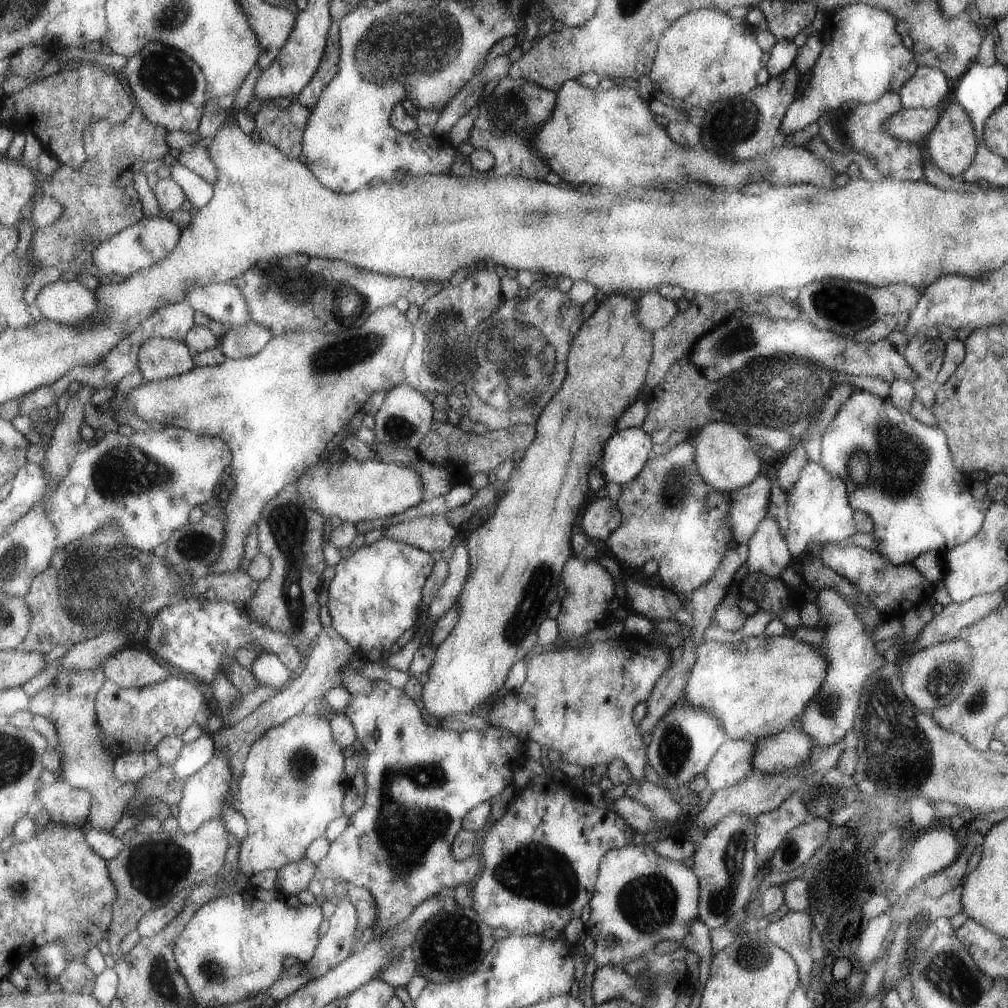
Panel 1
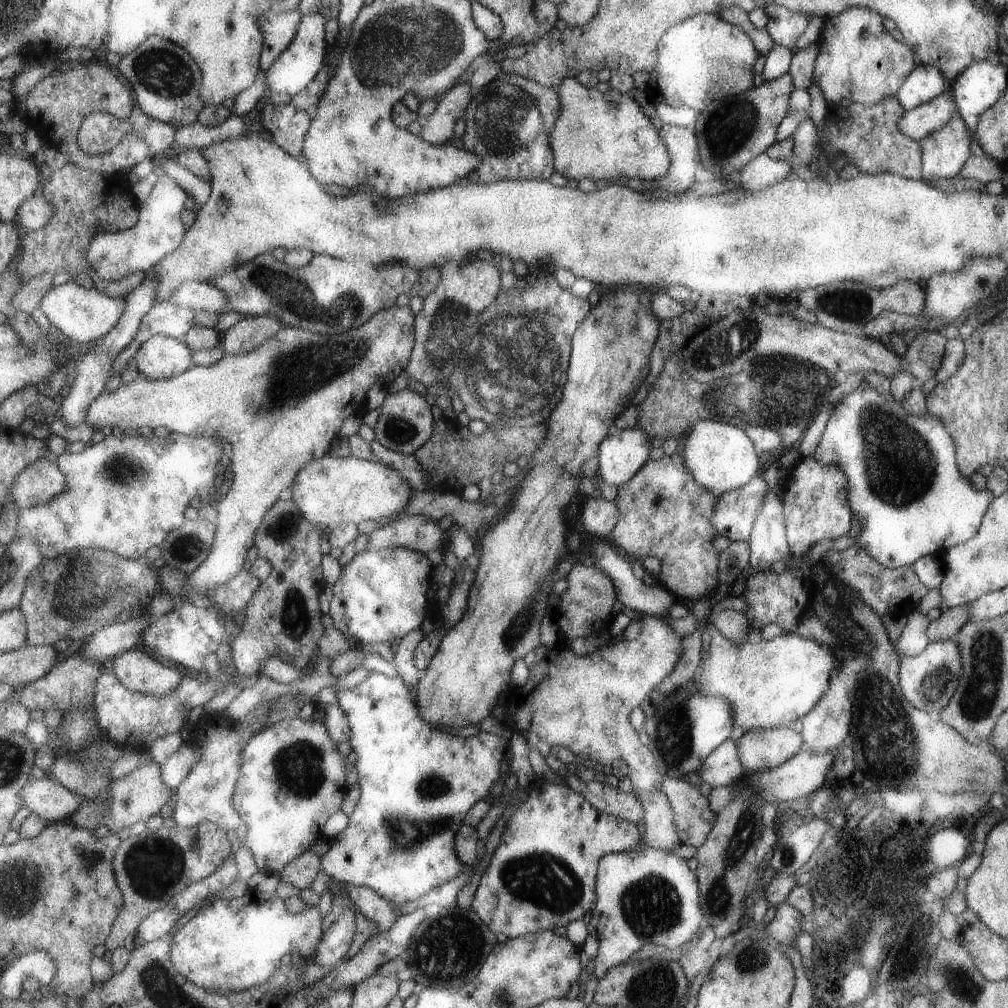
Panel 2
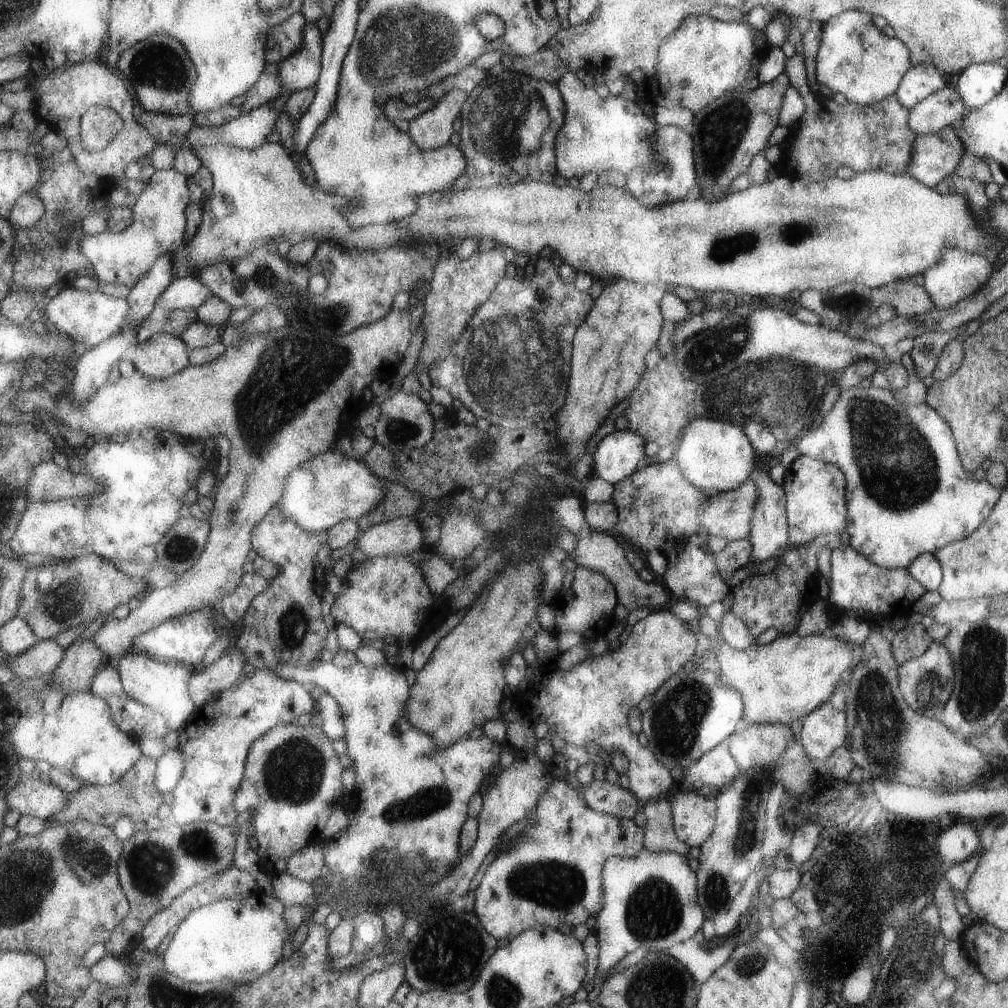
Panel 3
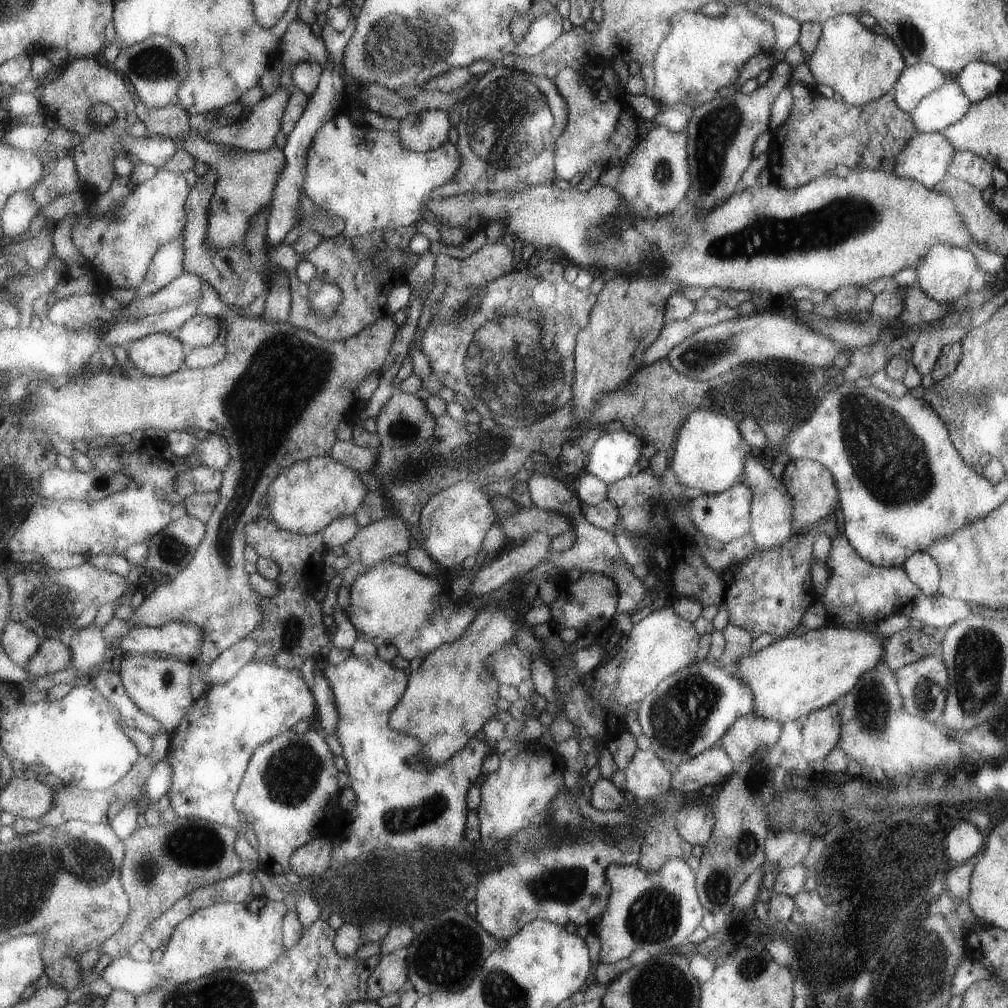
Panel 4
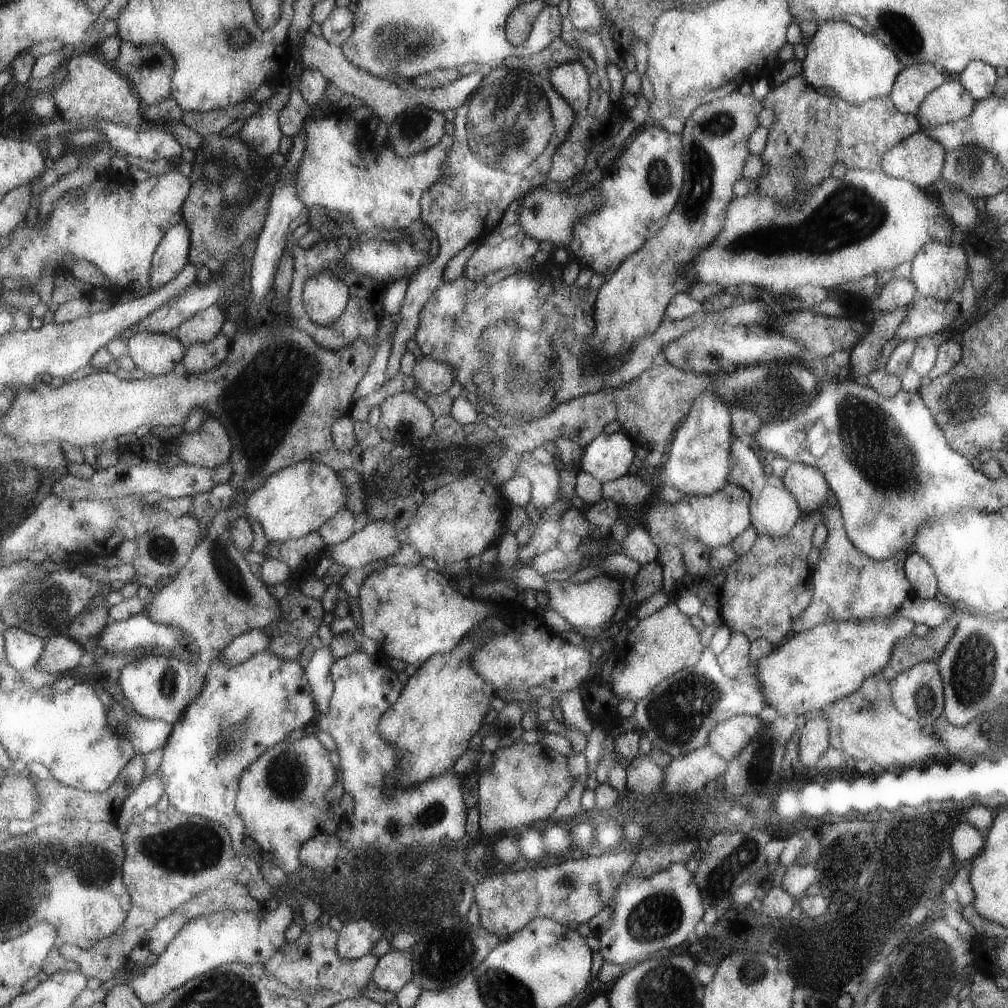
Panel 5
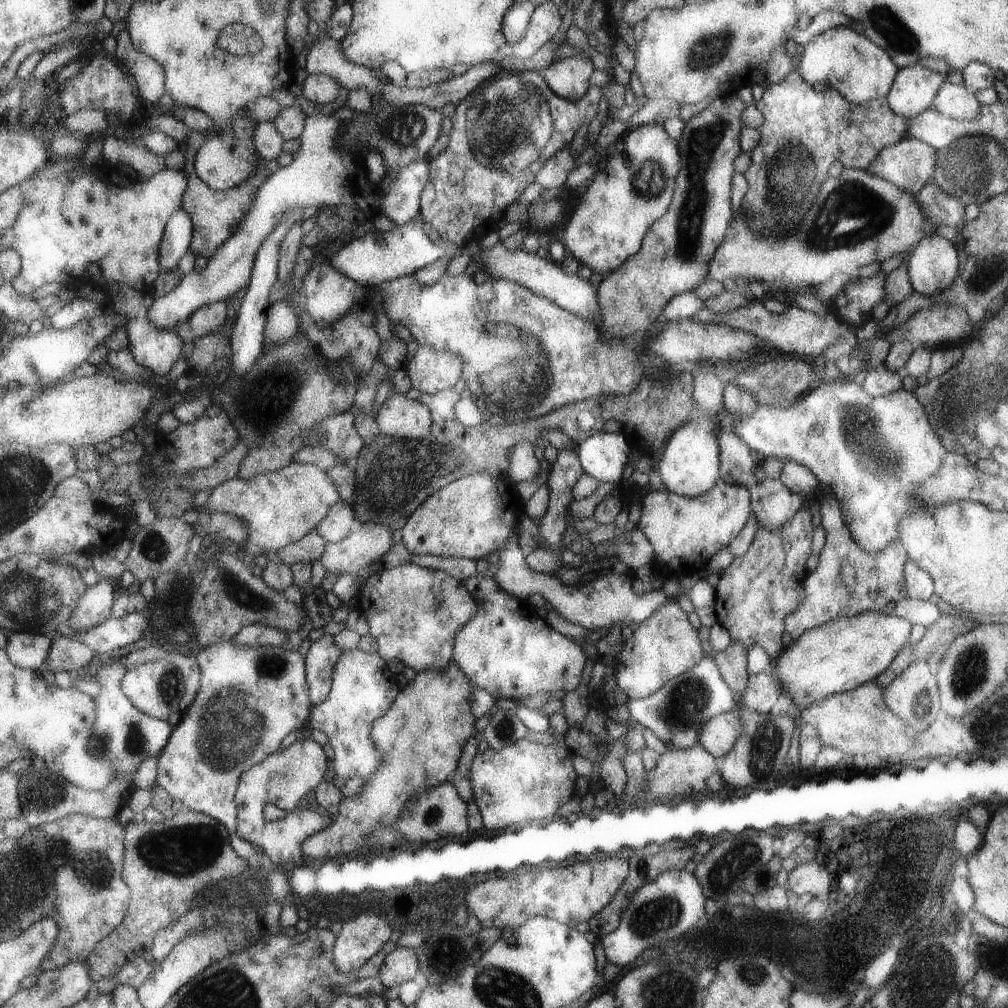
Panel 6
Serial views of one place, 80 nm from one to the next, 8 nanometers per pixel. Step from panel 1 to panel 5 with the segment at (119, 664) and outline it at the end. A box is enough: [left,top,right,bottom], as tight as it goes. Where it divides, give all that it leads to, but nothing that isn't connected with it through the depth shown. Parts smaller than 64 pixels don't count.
[116,651,192,725]

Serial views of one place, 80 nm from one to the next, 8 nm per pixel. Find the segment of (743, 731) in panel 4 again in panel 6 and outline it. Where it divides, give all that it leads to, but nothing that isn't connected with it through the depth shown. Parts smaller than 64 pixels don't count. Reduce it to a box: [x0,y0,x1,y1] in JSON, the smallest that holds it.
[697,711,742,760]

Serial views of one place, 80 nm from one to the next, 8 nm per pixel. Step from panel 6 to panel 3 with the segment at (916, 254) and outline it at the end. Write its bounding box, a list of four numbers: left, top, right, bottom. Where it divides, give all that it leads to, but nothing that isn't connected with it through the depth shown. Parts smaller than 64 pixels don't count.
[923,250,993,310]

